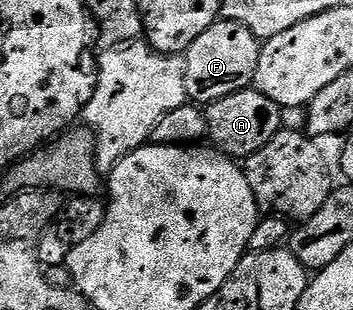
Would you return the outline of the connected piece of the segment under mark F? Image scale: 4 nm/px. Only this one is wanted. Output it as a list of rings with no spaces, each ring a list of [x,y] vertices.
[[[226,18],[216,20],[185,53],[185,86],[188,101],[206,106],[229,94],[252,87],[257,74],[260,47],[259,37],[253,34],[253,30],[249,30],[249,26]]]

